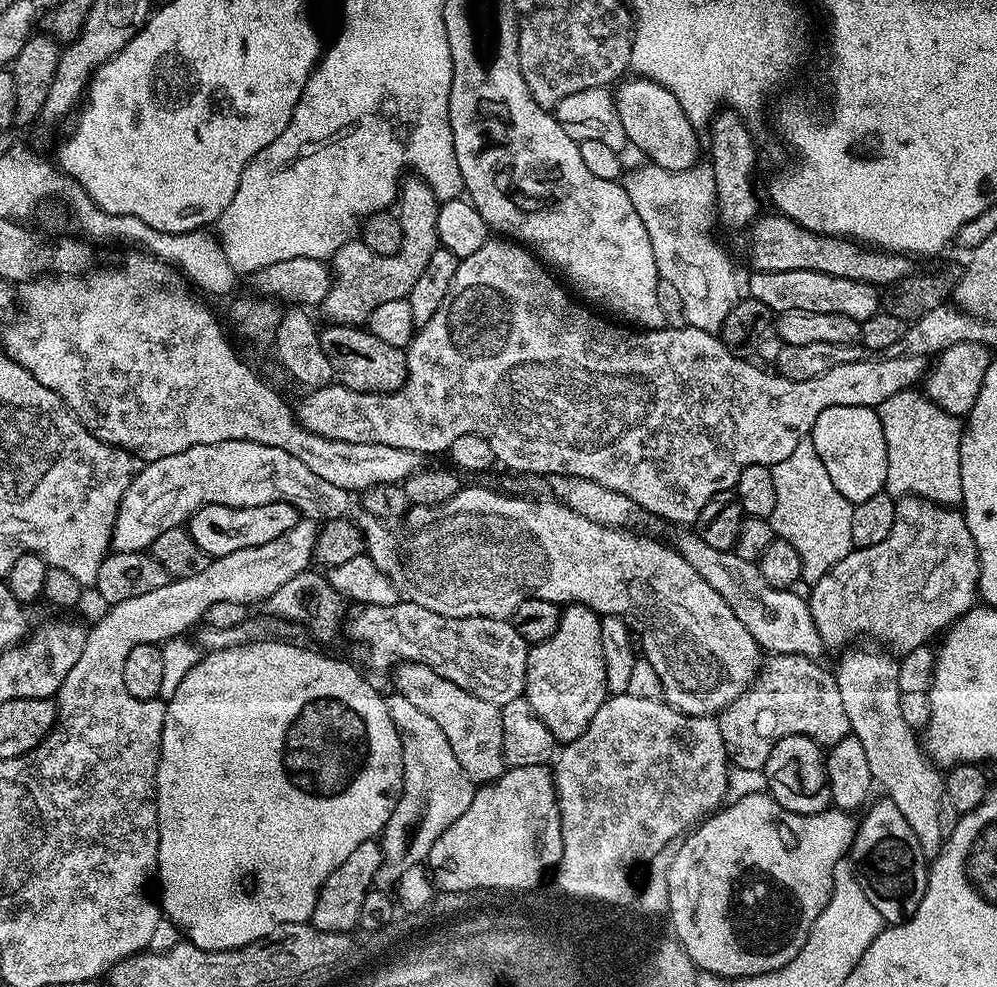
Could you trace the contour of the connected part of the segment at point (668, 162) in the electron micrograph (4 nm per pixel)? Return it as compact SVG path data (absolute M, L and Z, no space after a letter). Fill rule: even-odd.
M633 75L632 80L624 78L615 85L614 95L618 108L618 118L626 130L629 145L641 152L645 161L662 166L670 172L686 171L697 165L701 159L698 129L690 122L686 110L662 86L643 76Z

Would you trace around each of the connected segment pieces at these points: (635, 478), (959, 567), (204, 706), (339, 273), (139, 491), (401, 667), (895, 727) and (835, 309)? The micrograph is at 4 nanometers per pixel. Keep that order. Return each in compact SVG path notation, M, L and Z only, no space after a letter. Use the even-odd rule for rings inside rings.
M489 238L479 250L474 250L474 254L460 260L458 270L450 282L450 291L446 294L442 306L438 306L438 314L434 314L434 318L430 318L430 322L422 325L413 335L412 342L406 349L408 373L401 388L393 392L359 392L350 390L339 382L325 384L322 388L305 391L305 396L300 401L295 401L296 421L308 432L318 434L322 438L334 438L342 442L378 442L378 446L398 446L402 450L414 450L421 454L447 453L454 438L462 434L478 434L478 438L486 438L486 442L490 442L490 450L494 450L497 461L516 472L533 472L534 475L545 478L577 476L593 480L610 490L626 494L626 498L630 498L645 513L653 512L672 524L680 524L676 526L692 526L702 508L710 498L714 498L714 494L735 489L738 474L742 474L746 466L771 466L782 462L782 458L792 453L794 446L798 446L798 442L811 433L814 422L818 414L822 414L822 410L830 410L830 406L866 406L877 409L882 402L886 402L886 398L899 392L907 392L913 386L919 385L926 375L925 357L880 356L834 366L832 370L806 381L791 381L790 378L777 375L775 371L763 372L762 369L755 368L760 366L751 359L730 354L720 341L719 335L687 326L633 330L603 315L595 316L591 307L585 306L579 299L571 300L564 293L563 287L565 288L565 285L525 245L507 238Z
M902 496L896 500L894 526L890 534L886 534L878 546L853 548L842 562L835 564L818 583L811 585L809 592L812 593L807 593L806 599L825 649L844 650L859 641L856 640L859 636L873 636L881 640L876 641L881 645L892 650L901 648L900 652L905 654L927 645L932 639L935 641L951 628L957 618L965 616L974 607L978 600L979 579L980 559L963 511L934 504L920 496Z
M263 640L253 644L243 644L242 646L230 646L226 650L218 650L201 655L200 661L193 666L190 674L182 678L182 686L174 690L172 697L166 701L164 710L164 725L162 726L162 746L160 747L160 761L156 771L156 809L158 810L158 862L156 863L156 876L158 884L160 880L160 896L158 892L158 903L162 909L163 915L176 925L177 929L186 937L187 943L198 946L201 950L234 950L247 944L257 943L265 938L276 929L281 928L283 924L302 924L312 919L312 911L318 902L320 887L326 882L329 874L362 842L367 840L376 840L383 833L386 822L390 814L394 814L394 806L400 801L400 792L404 789L404 767L402 766L402 742L394 722L390 718L388 701L380 692L355 668L352 664L347 664L344 660L338 660L334 656L323 656L320 652L311 652L308 648L299 648L293 642L282 640Z
M405 179L398 188L398 215L402 222L402 246L393 256L374 254L374 250L370 250L365 244L359 242L349 242L341 246L330 258L332 285L322 305L325 321L353 326L367 325L370 314L378 306L382 306L382 302L394 302L407 298L410 290L414 290L414 282L418 282L418 278L422 278L422 270L426 270L426 262L430 262L430 254L434 254L434 250L440 242L438 238L438 210L441 201L437 200L434 190L430 190L430 186L425 180L408 179Z
M249 440L190 446L190 450L149 460L143 467L133 475L126 494L122 494L112 531L110 548L113 552L151 549L158 534L187 525L190 516L211 504L249 508L281 500L312 518L340 518L347 513L344 511L350 500L349 493L318 478L318 474L313 474L306 462L298 462L294 454L286 454L286 450L278 450L278 446L262 446Z
M401 662L395 665L395 672L395 691L402 698L407 698L413 706L418 706L418 710L434 718L434 722L438 722L442 734L446 734L446 739L450 741L454 758L458 758L458 766L462 766L462 774L466 774L473 785L489 784L505 772L502 718L497 705L454 686L454 682L442 678L442 674L425 664Z
M852 646L843 653L844 656L840 660L840 665L834 668L834 675L836 681L838 682L838 691L842 693L842 706L846 706L846 718L848 719L848 727L850 729L851 735L858 738L858 742L862 742L862 747L866 749L866 762L870 762L870 774L872 775L873 781L877 785L880 784L885 788L887 799L894 802L894 806L898 806L898 810L902 810L902 815L906 817L906 822L910 826L910 830L914 830L914 834L918 838L918 846L922 846L925 857L934 858L938 853L940 853L940 847L944 845L945 836L942 835L940 830L940 823L938 822L938 806L941 805L942 800L945 797L944 794L944 776L942 775L941 769L937 765L933 764L931 760L928 759L923 747L918 743L917 735L914 733L912 728L906 724L904 718L902 718L901 707L899 706L899 700L901 696L901 690L899 688L899 670L900 663L899 659L892 656L893 653L888 650L881 650L879 647L876 648L856 648L860 646Z
M782 270L781 272L752 272L749 275L746 292L749 297L762 302L773 314L789 312L790 310L810 310L822 314L846 314L846 318L861 321L870 318L874 313L881 311L882 296L877 285L858 282L850 278L834 278L830 274L822 274L814 270Z

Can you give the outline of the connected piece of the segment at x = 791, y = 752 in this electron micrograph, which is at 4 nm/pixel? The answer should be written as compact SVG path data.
M787 736L782 738L770 750L770 758L766 758L763 772L768 779L768 792L787 812L813 816L819 812L829 811L832 796L825 790L828 775L824 769L825 753L821 745L805 736Z

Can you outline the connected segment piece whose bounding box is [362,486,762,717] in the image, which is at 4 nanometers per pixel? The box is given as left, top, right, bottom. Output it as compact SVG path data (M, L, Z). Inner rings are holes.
M464 486L461 487L458 494L454 494L454 498L450 498L440 506L409 507L408 511L396 523L374 522L376 524L363 525L362 540L366 545L366 555L373 560L374 566L381 571L382 575L388 576L399 595L403 599L409 600L411 604L426 606L426 610L434 610L434 614L442 614L450 618L466 618L467 616L508 618L511 617L514 610L518 610L518 606L522 606L522 602L526 602L530 598L542 598L546 602L554 602L561 606L581 604L594 610L600 616L622 618L637 637L644 636L642 656L653 666L658 678L661 679L663 699L670 707L677 708L679 712L687 716L715 717L751 686L762 663L760 644L754 642L750 630L746 630L746 626L742 626L742 622L738 622L734 610L730 610L730 606L726 606L726 598L722 598L722 594L718 594L718 590L712 589L710 582L706 582L706 578L702 578L702 574L698 574L698 570L694 570L694 566L690 566L690 562L686 562L686 558L682 558L682 554L676 551L675 547L668 545L667 548L666 545L658 544L654 540L635 536L637 533L632 530L607 528L604 524L590 522L590 518L570 510L558 500L547 499L523 500L520 496L503 496L502 493L491 492L488 488Z

